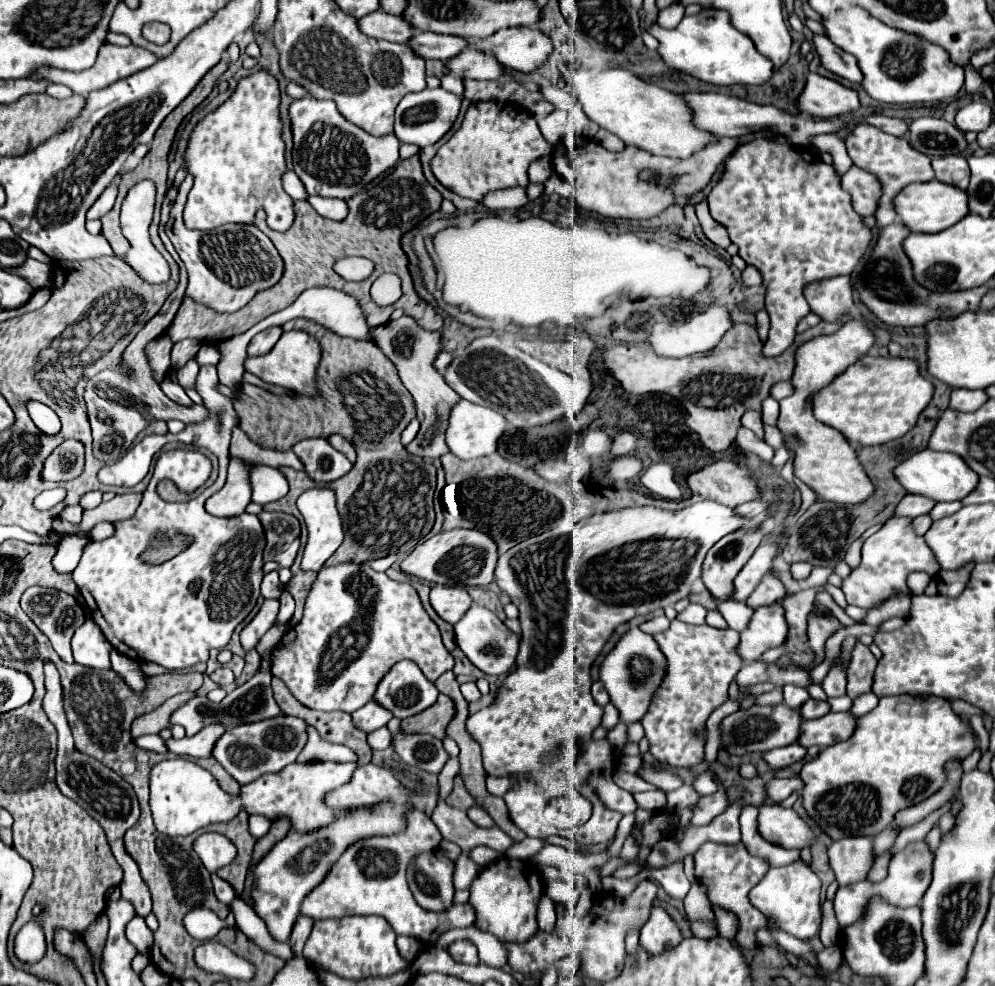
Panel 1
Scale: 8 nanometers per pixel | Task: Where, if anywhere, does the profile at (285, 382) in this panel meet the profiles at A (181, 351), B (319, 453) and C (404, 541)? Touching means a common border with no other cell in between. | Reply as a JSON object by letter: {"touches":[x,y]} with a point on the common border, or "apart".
{"A":"apart","B":"apart","C":{"touches":[318,364]}}

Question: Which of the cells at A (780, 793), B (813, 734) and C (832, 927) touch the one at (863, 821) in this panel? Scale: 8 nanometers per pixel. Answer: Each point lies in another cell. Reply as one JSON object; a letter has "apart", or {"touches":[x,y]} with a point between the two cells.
{"A":{"touches":[802,781]},"B":{"touches":[842,740]},"C":"apart"}

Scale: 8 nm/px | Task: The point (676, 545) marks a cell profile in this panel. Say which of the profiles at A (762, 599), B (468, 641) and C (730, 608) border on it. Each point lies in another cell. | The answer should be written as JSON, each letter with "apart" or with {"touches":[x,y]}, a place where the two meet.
{"A":"apart","B":{"touches":[519,647]},"C":"apart"}

